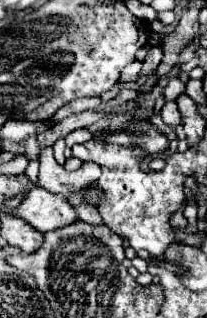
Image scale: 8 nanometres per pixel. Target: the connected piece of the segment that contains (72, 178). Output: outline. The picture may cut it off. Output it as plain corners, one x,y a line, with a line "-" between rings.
45,146
39,154
39,180
37,186
55,192
55,194
71,194
71,192
81,192
87,186
95,184
99,180
99,166
95,162
85,162
79,170
69,172
61,164
55,162
53,158
53,148

